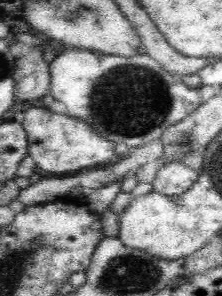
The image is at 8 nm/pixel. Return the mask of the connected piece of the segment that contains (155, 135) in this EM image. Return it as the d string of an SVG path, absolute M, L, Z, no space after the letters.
M65 48L50 63L50 94L63 102L67 114L89 123L100 136L113 144L127 144L135 148L159 140L167 127L177 124L201 106L198 89L190 88L167 72L157 60L145 52L135 56L113 56L85 48Z

